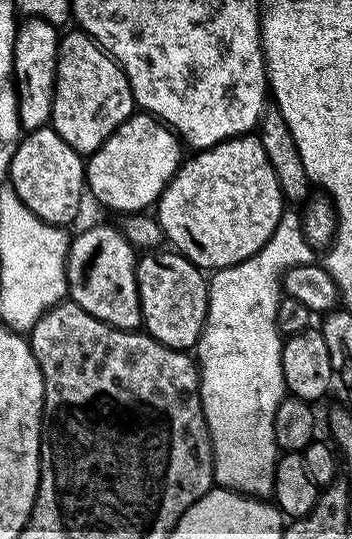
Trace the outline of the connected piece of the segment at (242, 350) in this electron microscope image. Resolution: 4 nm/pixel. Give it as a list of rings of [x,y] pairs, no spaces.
[[[285,210],[271,238],[254,256],[242,264],[216,269],[209,280],[205,328],[195,349],[201,405],[213,443],[213,479],[220,487],[230,488],[232,492],[240,492],[243,496],[269,498],[273,494],[273,479],[279,455],[275,442],[275,410],[279,410],[279,402],[287,395],[281,365],[283,338],[277,326],[283,277],[287,269],[299,264],[312,264],[314,260],[315,252],[303,236],[300,213]]]

